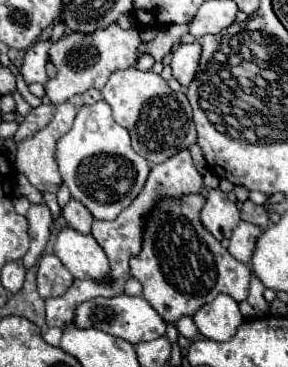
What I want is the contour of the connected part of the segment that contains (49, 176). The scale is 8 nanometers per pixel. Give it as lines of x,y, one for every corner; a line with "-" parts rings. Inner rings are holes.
64,102
64,104
58,104
58,110
54,114
54,118
50,120
50,124
46,128
42,128
40,132
36,132
34,136
30,138
24,138
20,144
18,144
18,152
16,152
16,168
18,172
22,172
30,184
34,188
38,188
40,192
48,190
48,192
56,192
58,186
62,184
62,178
60,178
60,172
58,172
58,162
56,162
56,142
58,138
62,138
72,122
74,122
74,116
76,116
76,108
70,104
70,102

